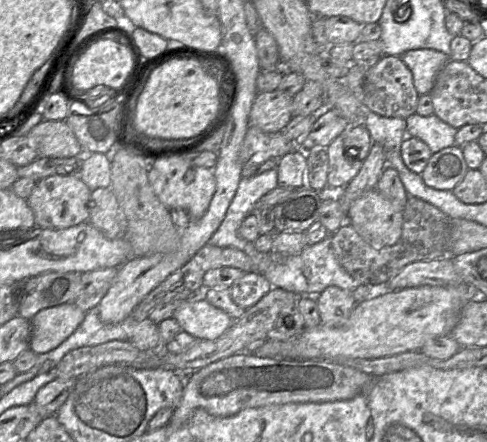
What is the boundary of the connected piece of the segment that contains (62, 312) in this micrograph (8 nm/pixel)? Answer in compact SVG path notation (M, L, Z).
M74 302L40 310L31 319L29 349L36 354L55 349L77 329L85 315Z

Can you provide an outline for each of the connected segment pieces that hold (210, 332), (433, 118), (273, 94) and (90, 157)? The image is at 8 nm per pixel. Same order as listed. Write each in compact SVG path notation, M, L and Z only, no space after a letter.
M202 296L183 300L173 318L183 331L197 340L213 340L224 334L234 320L223 310L213 306Z
M415 112L406 118L407 136L425 142L432 154L455 145L456 132L456 128L442 121L434 113L430 116L421 116Z
M278 89L258 92L249 114L249 126L266 133L282 131L293 117L292 99Z
M98 152L85 153L81 158L79 177L91 191L111 187L110 155Z

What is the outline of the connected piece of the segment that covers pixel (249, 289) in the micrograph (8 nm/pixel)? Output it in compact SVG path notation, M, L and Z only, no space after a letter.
M246 272L230 287L233 301L244 310L256 304L272 288L266 277L258 272Z

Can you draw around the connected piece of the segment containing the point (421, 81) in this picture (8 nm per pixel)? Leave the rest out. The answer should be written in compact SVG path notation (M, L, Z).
M414 49L403 53L401 59L411 71L414 87L420 96L431 93L449 56L435 49Z

